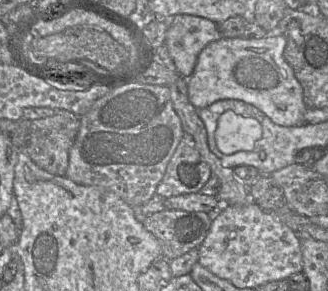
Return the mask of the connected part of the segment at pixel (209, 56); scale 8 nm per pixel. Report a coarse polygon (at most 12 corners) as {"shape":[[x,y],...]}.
{"shape":[[284,35],[221,37],[187,78],[199,110],[255,106],[277,125],[309,124]]}

